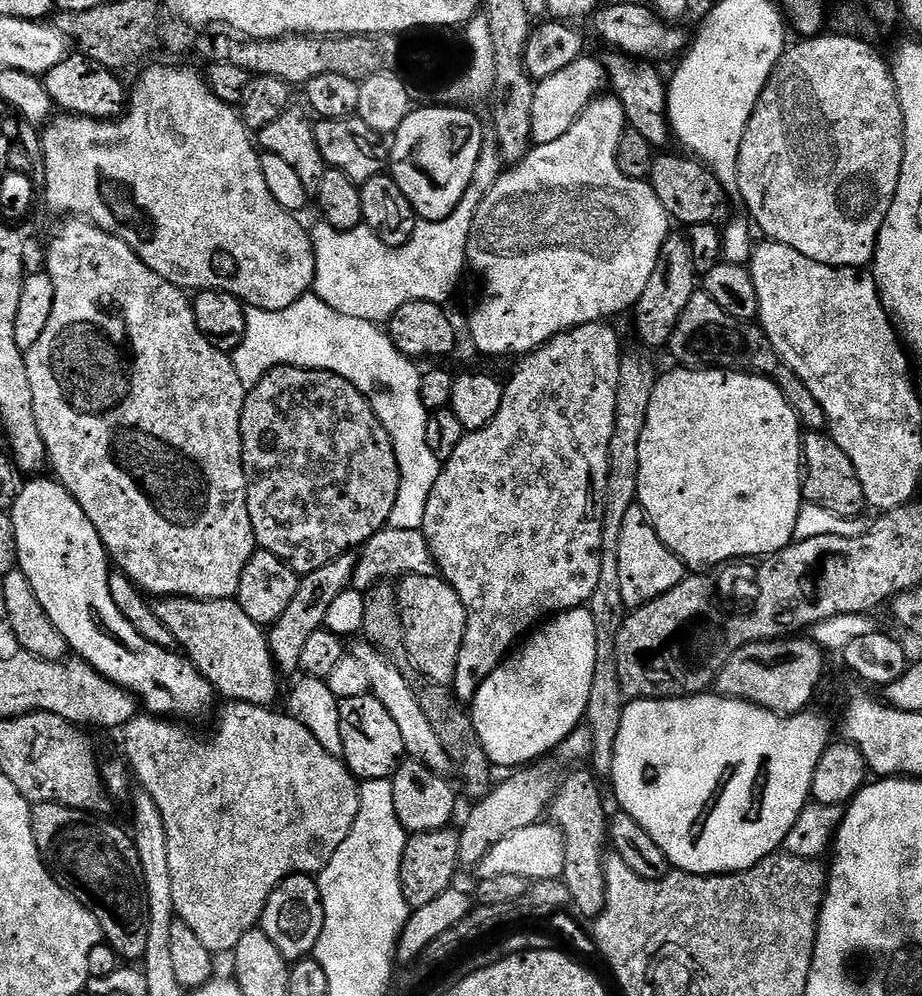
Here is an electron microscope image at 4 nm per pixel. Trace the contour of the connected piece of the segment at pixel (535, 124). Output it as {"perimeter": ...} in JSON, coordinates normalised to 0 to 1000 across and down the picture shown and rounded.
{"perimeter":[[[634,54],[629,59],[618,62],[614,70],[605,70],[597,78],[581,84],[579,94],[579,114],[577,115],[577,139],[581,145],[601,143],[623,127],[623,122],[636,110],[643,98],[652,95],[657,88],[657,73],[650,59],[641,60],[641,55]]]}

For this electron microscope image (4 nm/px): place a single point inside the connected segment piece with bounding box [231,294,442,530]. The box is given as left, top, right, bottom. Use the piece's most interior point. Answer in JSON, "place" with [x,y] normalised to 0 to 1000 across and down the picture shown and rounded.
{"place":[335,335]}

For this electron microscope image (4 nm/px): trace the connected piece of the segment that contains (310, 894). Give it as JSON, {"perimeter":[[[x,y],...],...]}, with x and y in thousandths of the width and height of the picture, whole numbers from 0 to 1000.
{"perimeter":[[[337,879],[311,880],[293,898],[282,920],[281,933],[302,950],[313,966],[337,961],[349,938],[351,911],[347,905],[346,887]]]}

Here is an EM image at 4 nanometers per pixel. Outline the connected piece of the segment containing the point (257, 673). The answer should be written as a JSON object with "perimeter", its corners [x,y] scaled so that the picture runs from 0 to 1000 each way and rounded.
{"perimeter":[[[175,598],[165,606],[167,616],[189,637],[198,658],[228,685],[231,696],[244,699],[244,704],[257,707],[298,708],[299,698],[304,695],[305,676],[299,674],[287,632],[262,612],[262,608],[251,602],[211,602],[205,598]]]}

